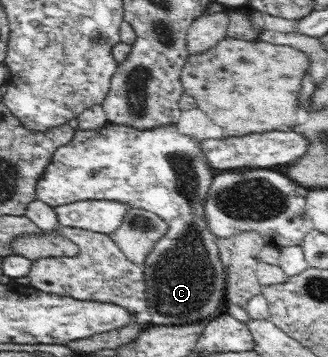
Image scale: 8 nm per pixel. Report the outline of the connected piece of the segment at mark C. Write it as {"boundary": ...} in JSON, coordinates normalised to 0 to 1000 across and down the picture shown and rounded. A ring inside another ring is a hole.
{"boundary":[[[326,347],[293,361],[235,361],[232,378],[220,387],[216,401],[204,401],[198,409],[180,412],[174,426],[162,431],[162,443],[152,448],[152,459],[143,465],[137,485],[125,490],[125,499],[113,504],[113,555],[140,566],[143,571],[174,580],[250,560],[348,560],[348,566],[375,566],[384,577],[399,583],[433,583],[479,599],[509,627],[512,647],[497,658],[473,683],[473,692],[451,706],[451,717],[436,731],[430,754],[439,762],[442,787],[442,824],[445,824],[445,868],[454,874],[454,910],[552,910],[552,908],[588,908],[619,896],[643,896],[668,882],[680,882],[689,874],[692,835],[689,835],[689,754],[674,734],[674,717],[668,714],[668,689],[655,672],[665,661],[640,655],[634,639],[628,639],[628,616],[622,611],[622,588],[616,588],[616,571],[625,563],[628,541],[637,538],[640,515],[652,501],[643,462],[622,445],[619,417],[601,409],[601,392],[595,387],[576,387],[576,381],[558,381],[540,370],[540,359],[527,353],[485,350],[466,361],[418,361],[415,356],[369,347]]]}

